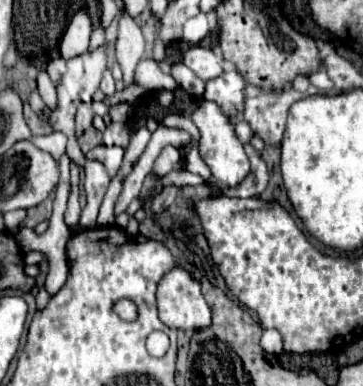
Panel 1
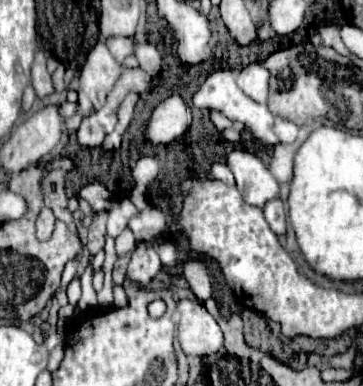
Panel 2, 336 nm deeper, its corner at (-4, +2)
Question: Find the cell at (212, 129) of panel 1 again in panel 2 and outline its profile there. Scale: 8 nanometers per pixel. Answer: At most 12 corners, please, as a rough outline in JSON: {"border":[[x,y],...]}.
{"border":[[228,153],[226,163],[246,203],[264,207],[278,181],[254,153]]}

